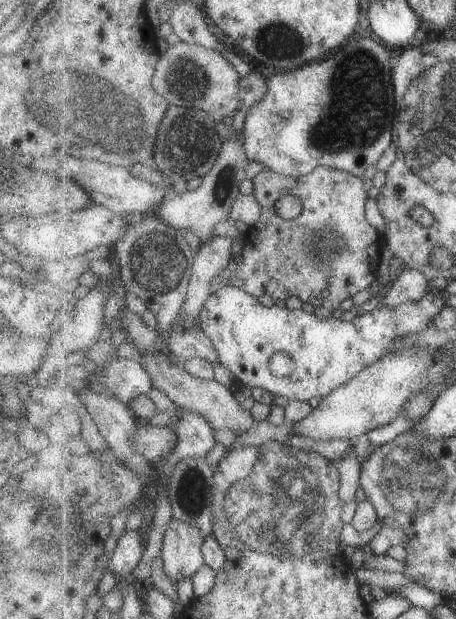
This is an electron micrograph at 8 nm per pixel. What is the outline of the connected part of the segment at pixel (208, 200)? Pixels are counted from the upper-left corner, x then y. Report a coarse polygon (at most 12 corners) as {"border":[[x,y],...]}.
{"border":[[235,135],[202,185],[158,216],[205,245],[231,219],[250,156]]}

